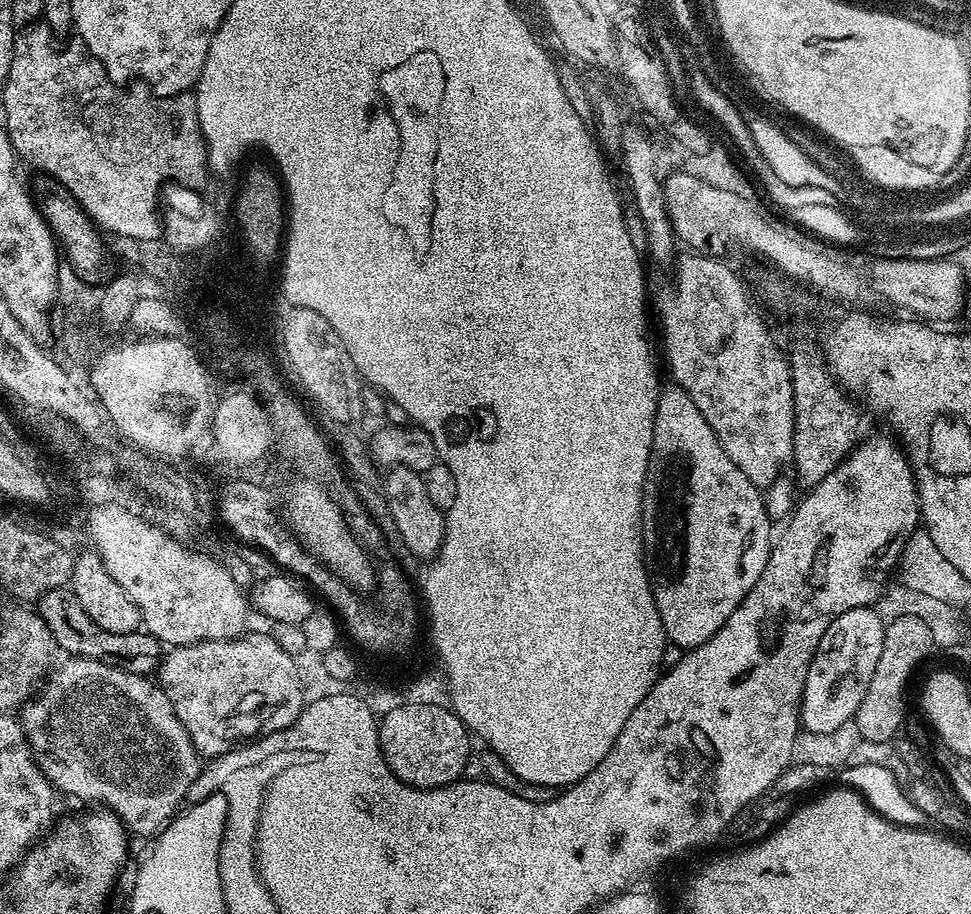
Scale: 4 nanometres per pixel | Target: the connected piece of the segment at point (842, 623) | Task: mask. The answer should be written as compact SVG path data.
M875 607L846 610L822 634L810 670L804 679L804 698L800 702L803 731L830 734L849 723L869 689L870 678L881 658L885 621Z

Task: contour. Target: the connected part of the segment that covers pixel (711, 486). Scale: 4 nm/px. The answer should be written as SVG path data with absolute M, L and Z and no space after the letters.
M670 384L668 388L667 386L663 387L656 400L654 436L648 459L648 473L644 479L644 505L640 515L640 525L644 531L644 564L648 567L648 581L652 587L654 602L658 606L658 614L662 618L665 637L671 643L682 646L686 650L702 646L702 642L706 642L710 638L714 638L714 634L718 634L718 630L724 625L726 618L730 618L730 614L734 614L734 610L738 610L742 598L746 598L746 594L750 594L754 582L758 582L774 543L774 532L772 536L774 524L768 519L763 491L756 488L754 482L750 482L750 478L746 478L746 474L742 474L742 470L738 470L738 466L734 466L734 462L730 462L730 454L726 454L726 450L722 450L722 442L718 442L717 435L714 434L714 430L710 428L710 424L706 422L706 418L702 416L693 399L675 384Z

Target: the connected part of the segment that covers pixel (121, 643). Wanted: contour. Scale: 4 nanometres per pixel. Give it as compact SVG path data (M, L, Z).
M71 587L50 590L38 601L38 611L46 626L50 628L57 649L69 657L85 656L87 660L97 660L115 668L126 670L135 676L151 677L159 669L162 659L162 645L144 630L130 634L110 634L110 630L102 630L86 610L82 610L82 602L78 602Z

